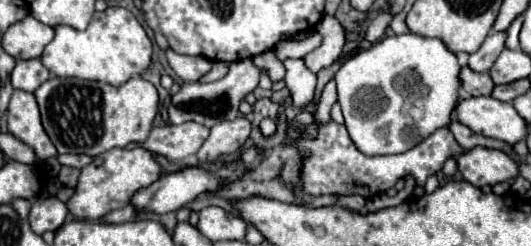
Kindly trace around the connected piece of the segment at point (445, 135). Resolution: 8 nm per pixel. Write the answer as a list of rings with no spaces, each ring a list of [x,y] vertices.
[[[302,110],[300,116],[296,116],[294,126],[288,128],[288,136],[292,142],[298,144],[300,152],[306,156],[304,168],[302,168],[302,180],[304,180],[304,192],[312,196],[320,194],[360,194],[364,198],[372,198],[378,192],[384,192],[392,188],[400,178],[412,174],[418,182],[418,186],[424,186],[426,178],[434,172],[438,172],[448,156],[458,156],[464,150],[454,140],[452,132],[448,128],[440,128],[434,134],[430,134],[426,140],[422,140],[418,146],[402,152],[402,154],[386,154],[386,156],[366,156],[362,154],[356,144],[352,142],[346,126],[340,126],[336,122],[330,122],[326,126],[318,126],[318,136],[314,140],[302,140],[300,130],[314,122],[314,114],[308,110]]]

